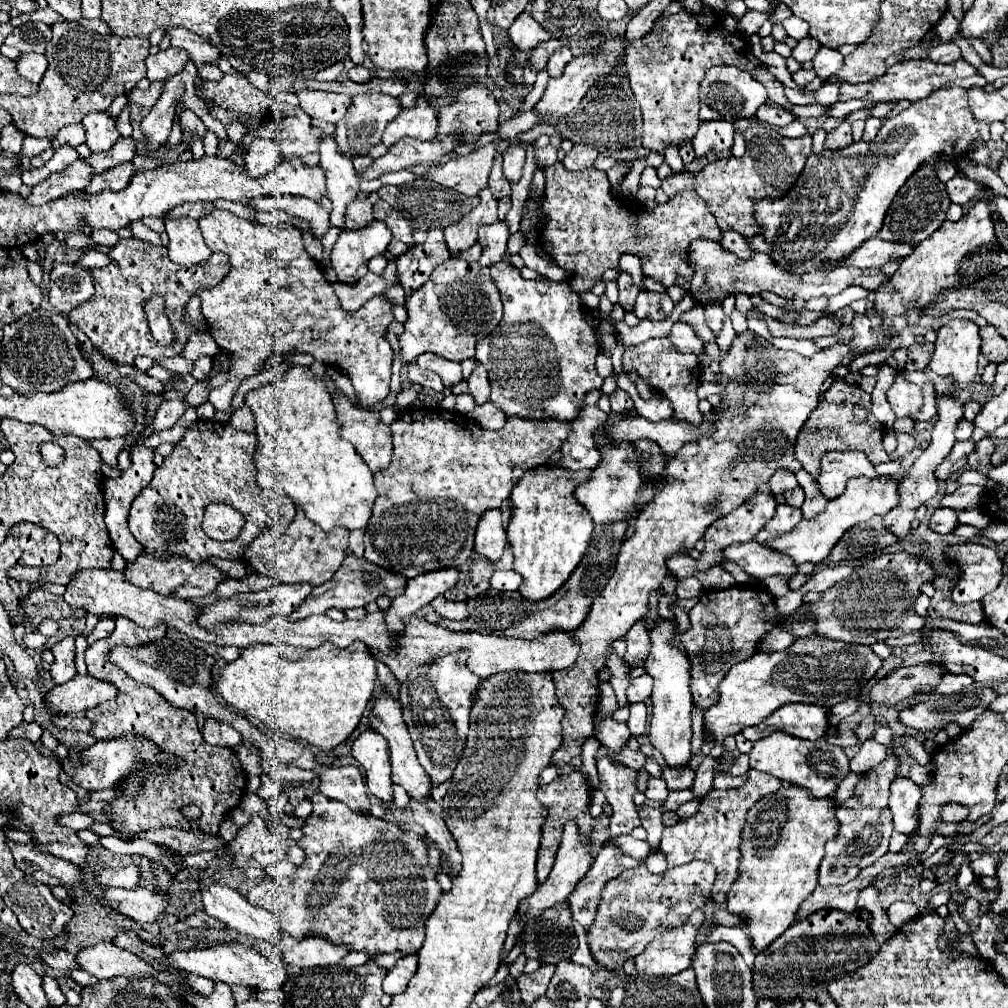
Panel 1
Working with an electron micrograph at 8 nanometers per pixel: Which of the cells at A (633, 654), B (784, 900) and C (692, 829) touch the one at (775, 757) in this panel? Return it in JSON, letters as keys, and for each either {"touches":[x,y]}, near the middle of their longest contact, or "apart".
{"A":"apart","B":{"touches":[807,789]},"C":{"touches":[758,770]}}

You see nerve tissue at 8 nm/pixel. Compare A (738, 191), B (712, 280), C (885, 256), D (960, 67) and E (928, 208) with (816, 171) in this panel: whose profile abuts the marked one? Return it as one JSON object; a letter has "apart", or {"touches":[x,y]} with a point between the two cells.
{"A":{"touches":[776,196]},"B":{"touches":[790,271]},"C":{"touches":[857,248]},"D":{"touches":[929,94]},"E":{"touches":[899,189]}}

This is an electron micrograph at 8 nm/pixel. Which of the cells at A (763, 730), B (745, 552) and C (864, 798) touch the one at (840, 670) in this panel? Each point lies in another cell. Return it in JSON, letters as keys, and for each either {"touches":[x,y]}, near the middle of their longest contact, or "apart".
{"A":{"touches":[783,705]},"B":"apart","C":"apart"}

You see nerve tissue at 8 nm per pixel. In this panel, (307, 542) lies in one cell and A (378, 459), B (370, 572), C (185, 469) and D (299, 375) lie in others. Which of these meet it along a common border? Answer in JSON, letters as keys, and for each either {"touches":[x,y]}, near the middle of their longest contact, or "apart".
{"A":"apart","B":{"touches":[333,574]},"C":{"touches":[255,538]},"D":{"touches":[317,523]}}

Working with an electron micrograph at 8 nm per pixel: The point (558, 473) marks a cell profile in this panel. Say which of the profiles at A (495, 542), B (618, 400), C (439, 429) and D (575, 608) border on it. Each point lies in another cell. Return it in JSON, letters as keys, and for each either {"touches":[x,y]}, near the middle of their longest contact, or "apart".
{"A":{"touches":[507,536]},"B":"apart","C":{"touches":[523,476]},"D":{"touches":[568,577]}}

